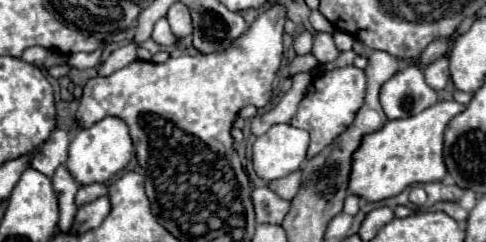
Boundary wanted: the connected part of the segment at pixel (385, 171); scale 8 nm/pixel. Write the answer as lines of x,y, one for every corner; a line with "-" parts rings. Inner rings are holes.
442,100
434,106
422,110
416,116
402,120
388,120
386,126
368,134
362,146
354,152
354,170
350,174
350,192
358,194
368,202
378,202
400,194
412,184
440,182
448,170
444,164
444,128
448,122
460,114
466,106
456,100

